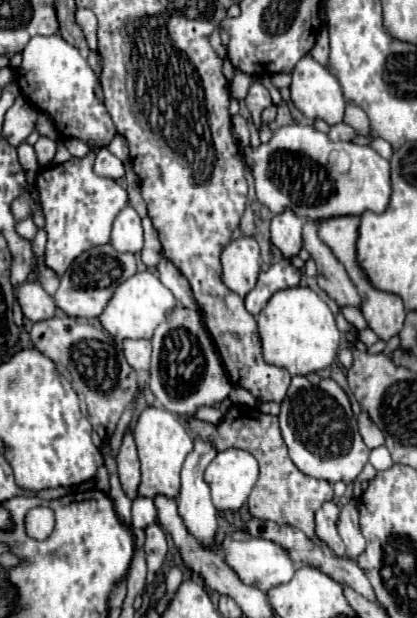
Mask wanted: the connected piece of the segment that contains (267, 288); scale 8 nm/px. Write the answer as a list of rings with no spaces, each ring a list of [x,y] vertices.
[[[280,259],[278,263],[272,263],[268,271],[262,271],[258,277],[256,287],[246,295],[246,309],[252,315],[258,315],[260,309],[268,303],[268,299],[280,291],[298,285],[300,271],[286,259]]]

